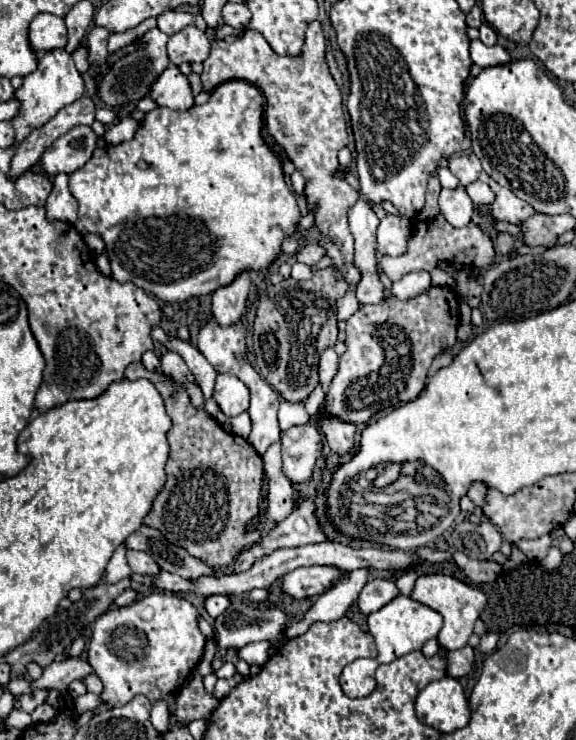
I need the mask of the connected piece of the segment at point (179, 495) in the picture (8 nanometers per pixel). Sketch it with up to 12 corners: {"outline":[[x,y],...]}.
{"outline":[[184,386],[164,396],[168,480],[144,518],[228,568],[260,540],[262,458]]}

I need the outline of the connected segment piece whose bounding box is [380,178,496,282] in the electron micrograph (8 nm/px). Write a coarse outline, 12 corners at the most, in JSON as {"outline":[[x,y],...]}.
{"outline":[[430,178],[408,252],[382,258],[400,280],[440,262],[488,268],[490,234],[470,222],[452,228],[438,210],[438,178]]}

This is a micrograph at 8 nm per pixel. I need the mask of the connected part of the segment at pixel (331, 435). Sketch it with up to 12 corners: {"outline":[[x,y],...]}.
{"outline":[[322,418],[322,432],[338,456],[354,448],[354,424]]}

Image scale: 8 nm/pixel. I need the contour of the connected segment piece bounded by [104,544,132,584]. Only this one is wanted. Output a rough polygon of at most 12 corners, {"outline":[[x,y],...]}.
{"outline":[[124,544],[114,552],[106,566],[106,582],[114,584],[128,578]]}

